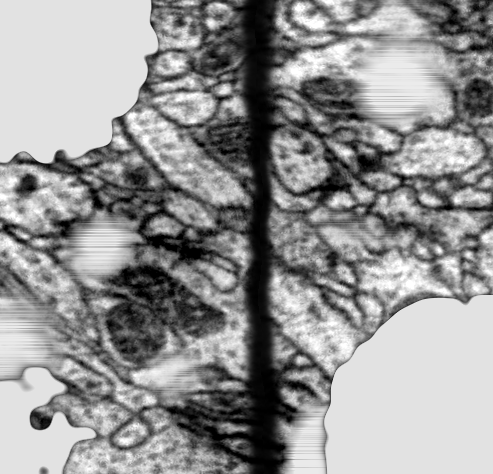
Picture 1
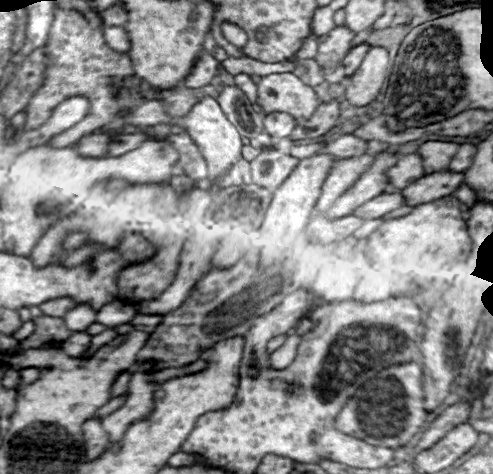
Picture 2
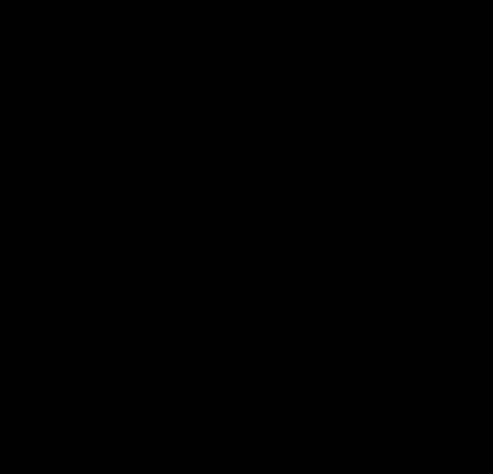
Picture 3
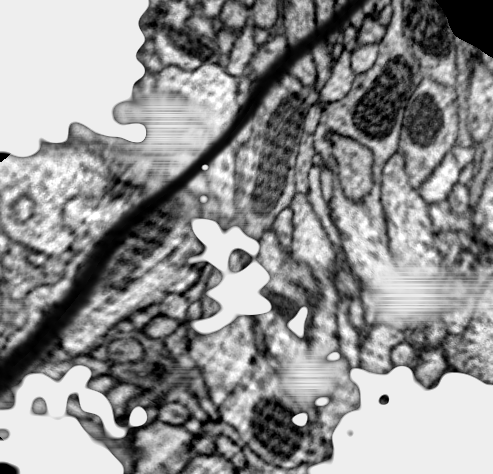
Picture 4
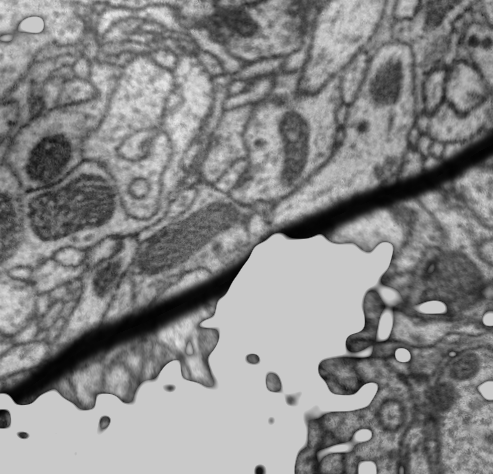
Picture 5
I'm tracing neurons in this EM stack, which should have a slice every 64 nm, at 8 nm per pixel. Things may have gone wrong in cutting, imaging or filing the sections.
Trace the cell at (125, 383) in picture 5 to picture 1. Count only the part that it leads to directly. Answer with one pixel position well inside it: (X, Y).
(170, 65)

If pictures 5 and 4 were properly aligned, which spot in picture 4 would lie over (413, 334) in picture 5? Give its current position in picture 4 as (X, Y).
(49, 299)

